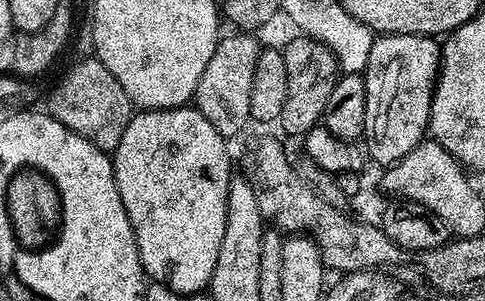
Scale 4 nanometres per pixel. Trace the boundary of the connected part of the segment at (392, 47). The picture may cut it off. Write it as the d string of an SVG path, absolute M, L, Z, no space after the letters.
M386 33L377 36L370 47L368 62L362 74L366 83L366 123L363 144L368 144L367 156L372 156L387 167L402 160L414 146L425 140L432 120L432 91L436 78L440 76L441 46L437 38L423 33Z

